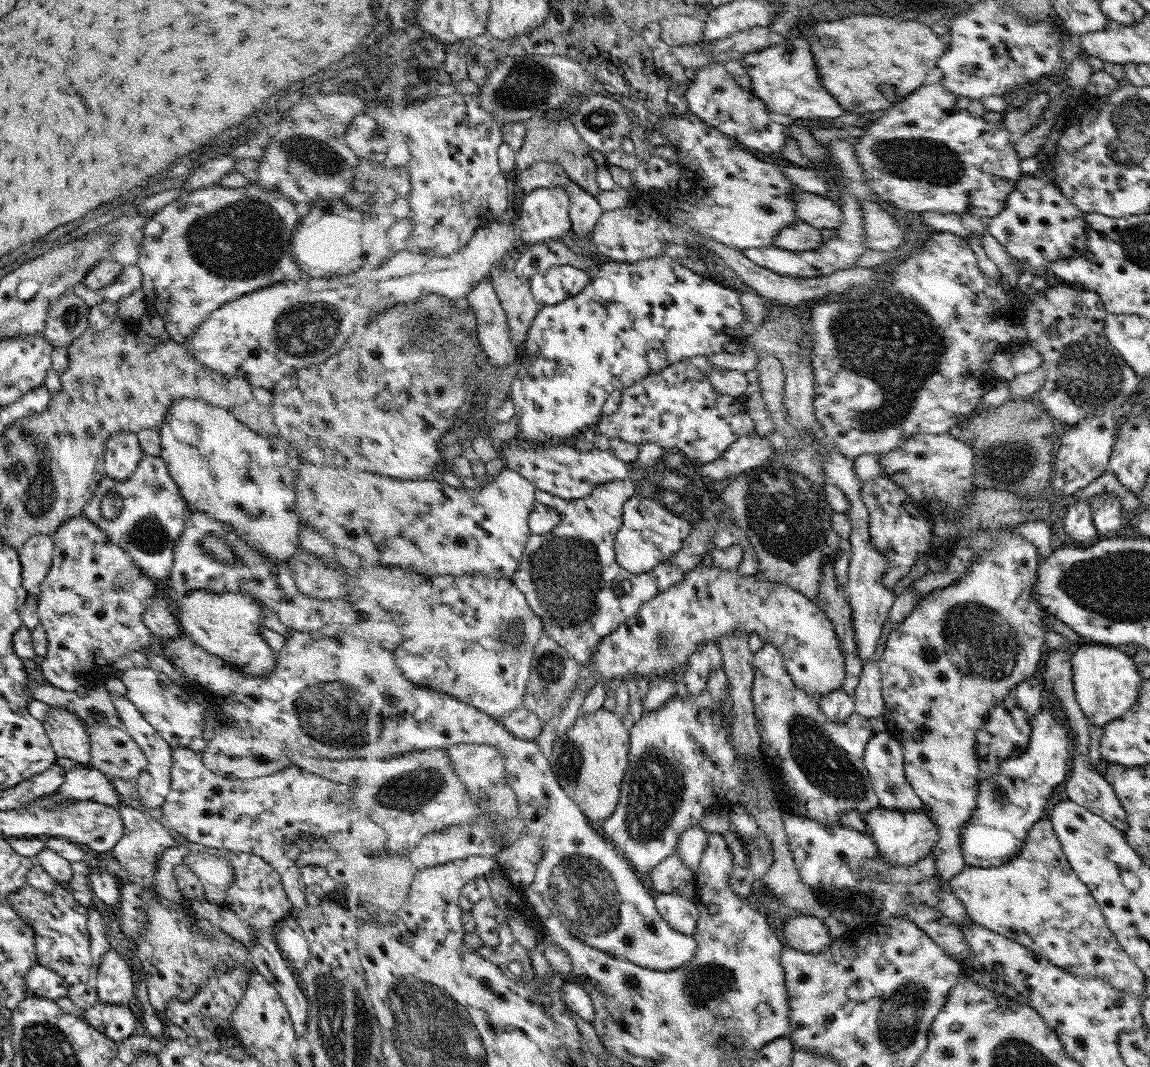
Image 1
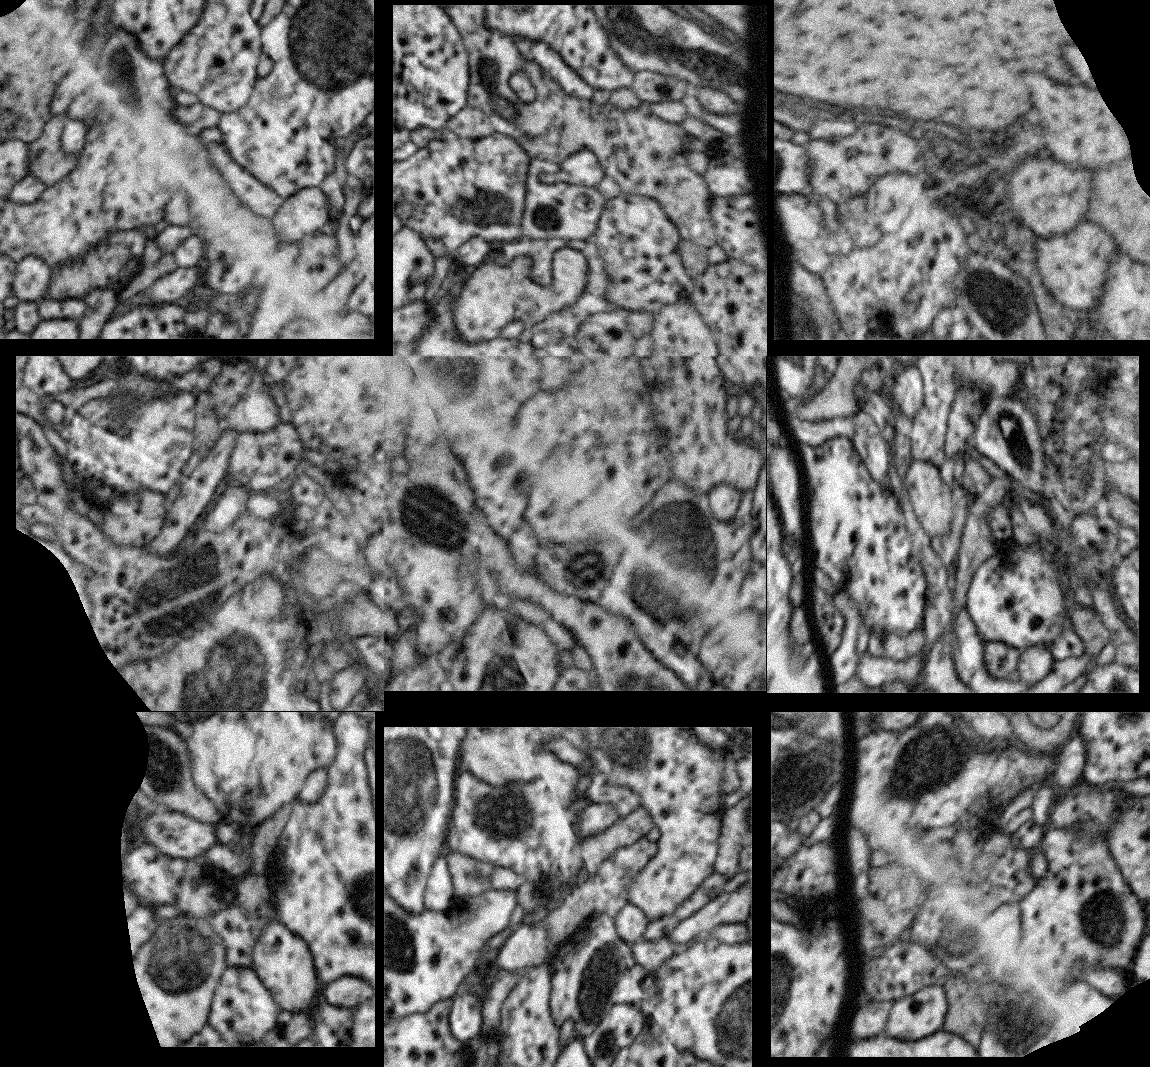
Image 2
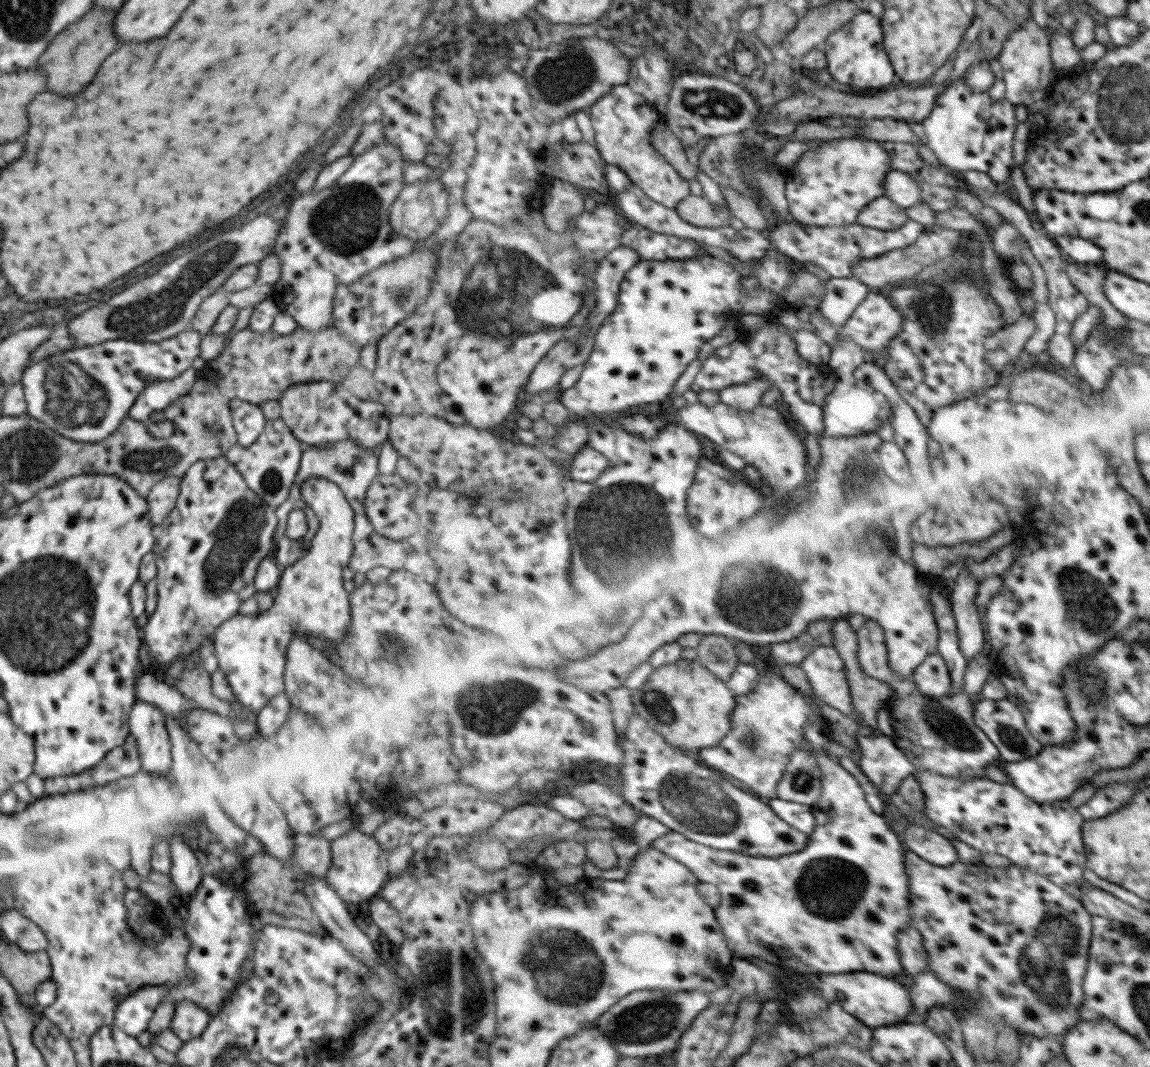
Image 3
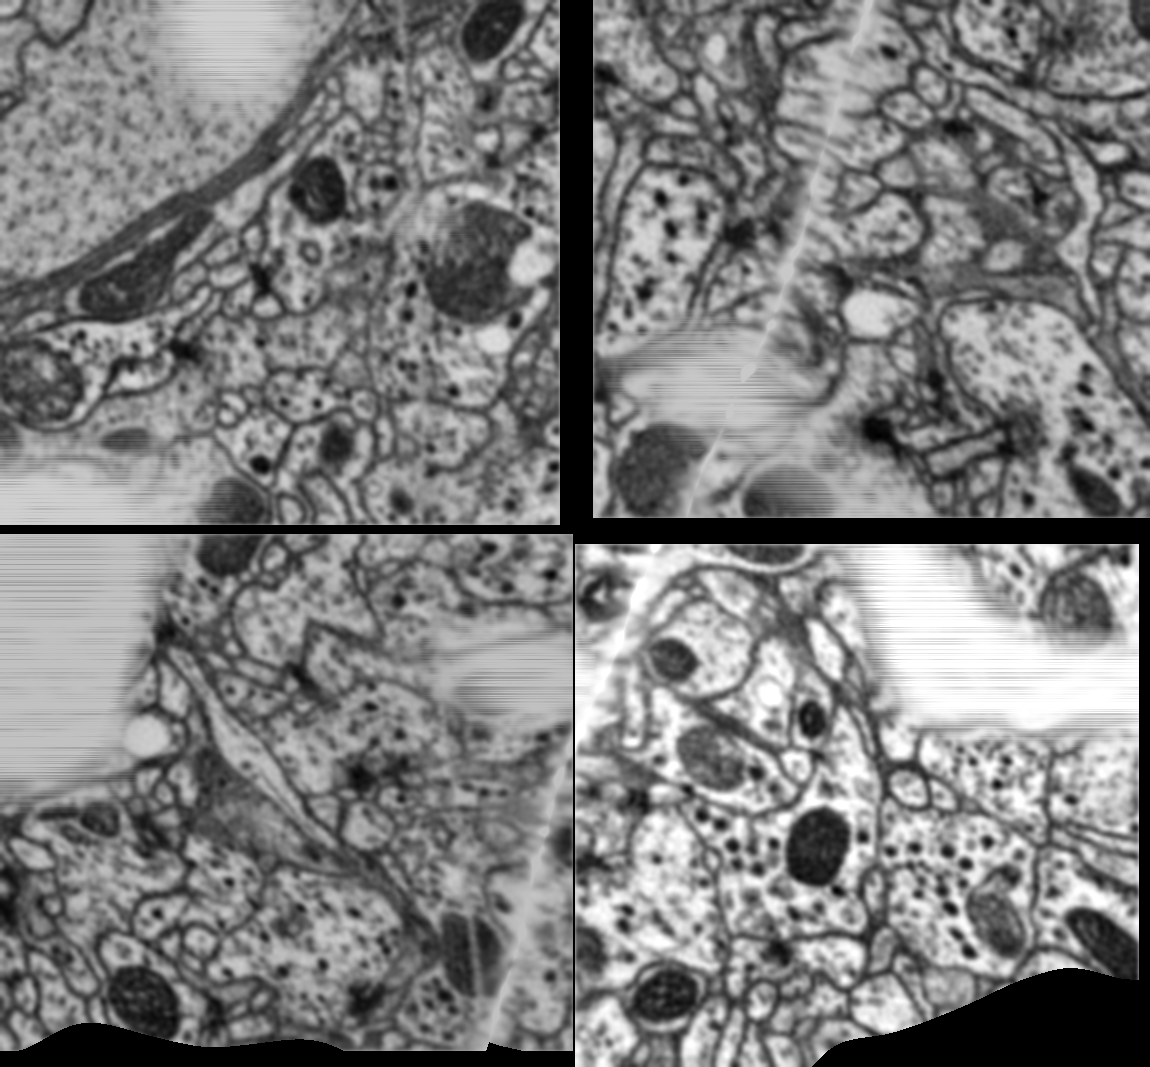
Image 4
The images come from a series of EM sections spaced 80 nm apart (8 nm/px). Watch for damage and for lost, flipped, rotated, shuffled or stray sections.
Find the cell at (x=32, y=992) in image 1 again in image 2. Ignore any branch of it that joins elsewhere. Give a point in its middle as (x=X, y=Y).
(x=32, y=276)

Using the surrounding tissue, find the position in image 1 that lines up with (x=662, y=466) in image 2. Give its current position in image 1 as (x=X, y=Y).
(x=496, y=574)

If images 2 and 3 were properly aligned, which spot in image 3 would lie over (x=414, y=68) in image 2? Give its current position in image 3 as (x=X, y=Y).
(x=89, y=539)

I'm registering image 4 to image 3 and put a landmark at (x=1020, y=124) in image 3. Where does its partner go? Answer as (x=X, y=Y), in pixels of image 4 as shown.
(x=1051, y=24)

